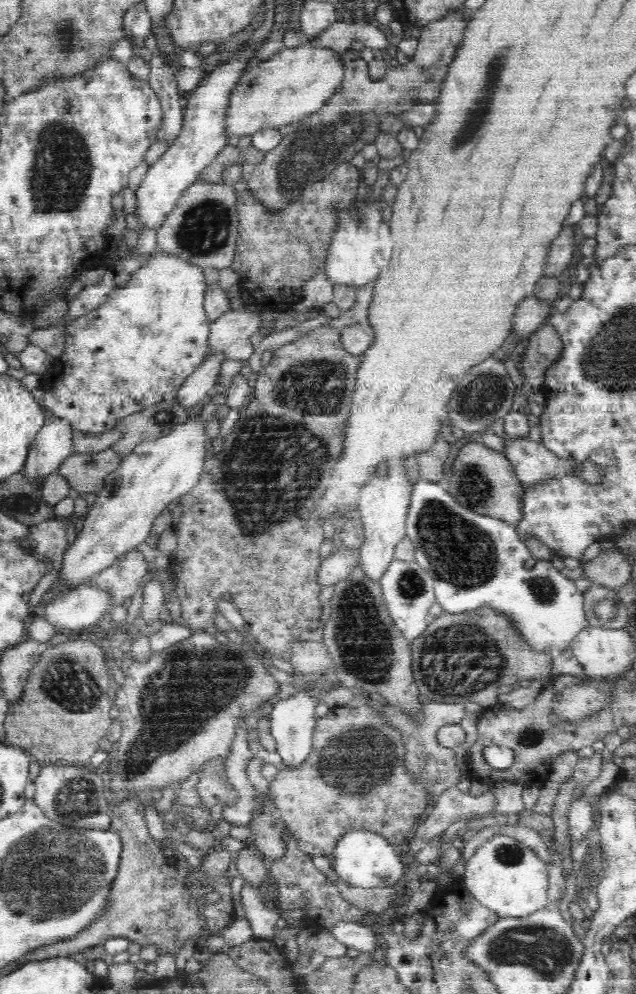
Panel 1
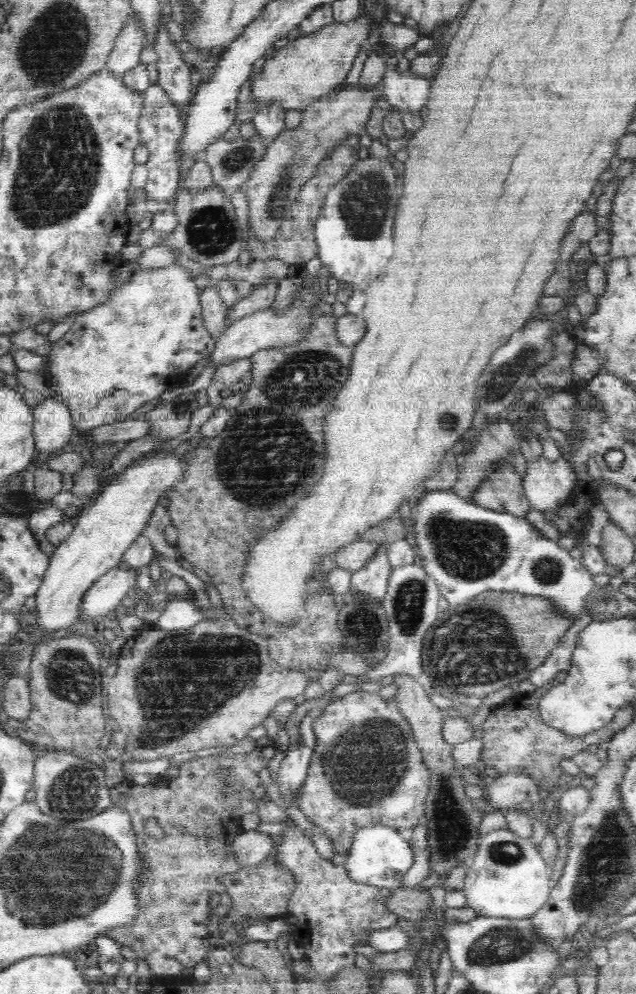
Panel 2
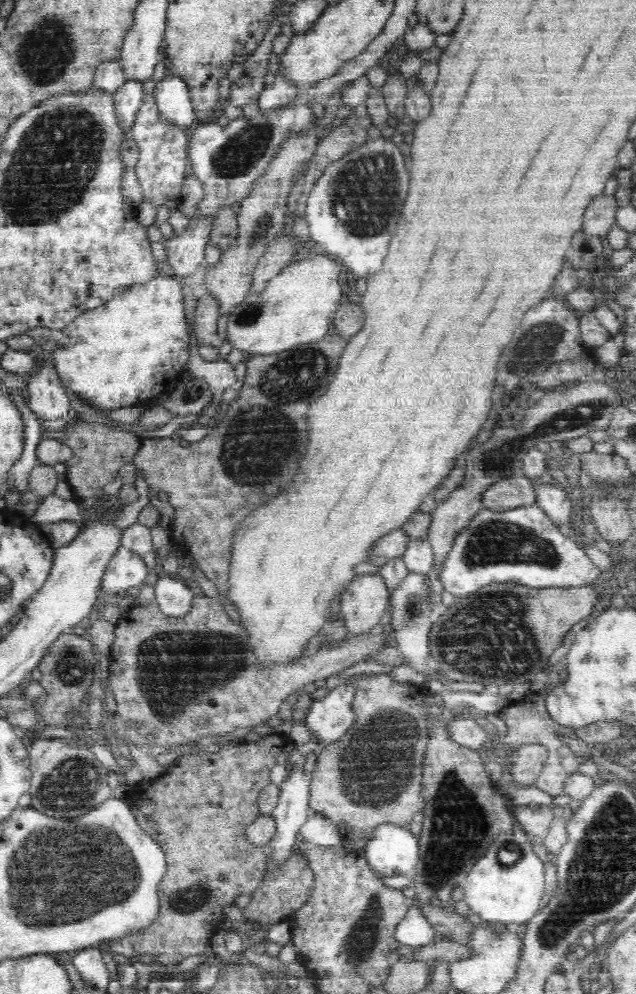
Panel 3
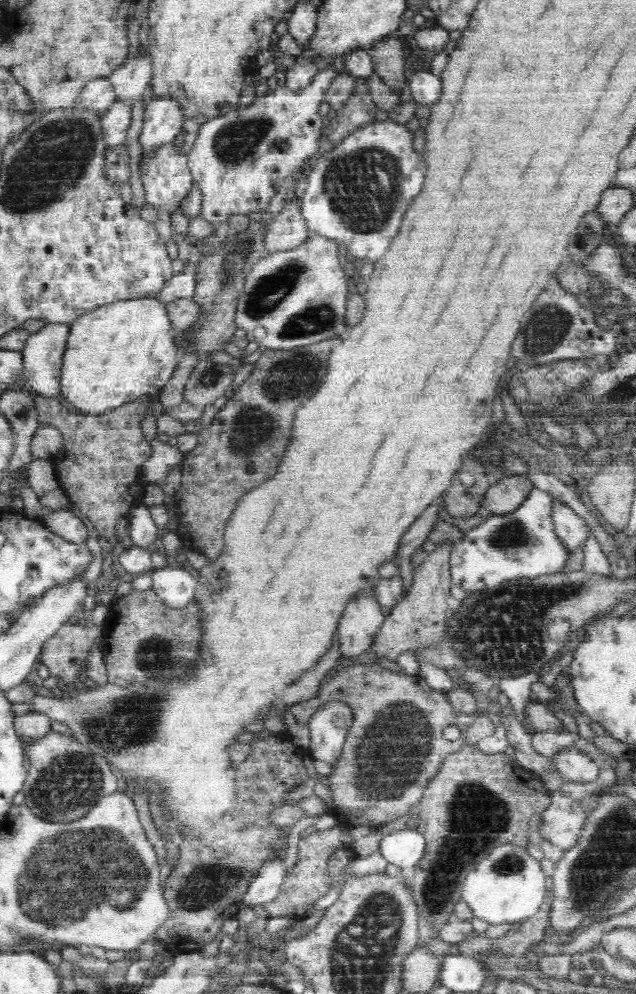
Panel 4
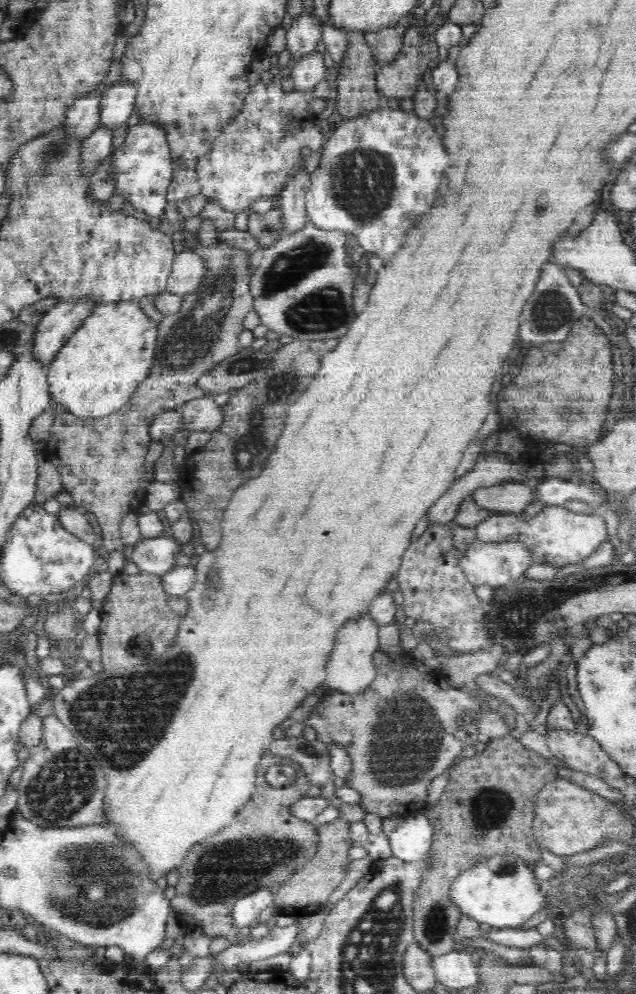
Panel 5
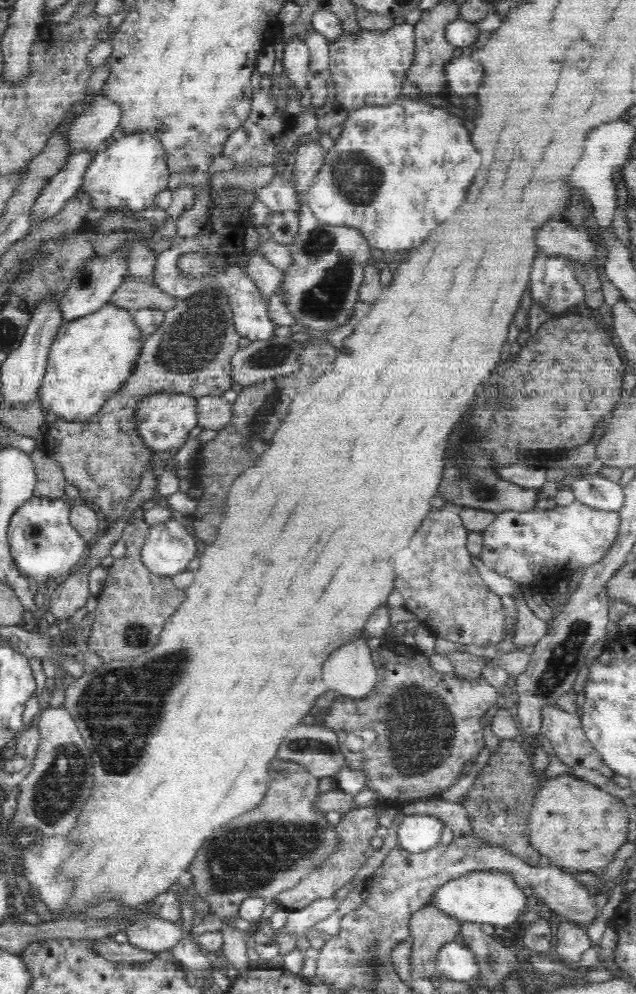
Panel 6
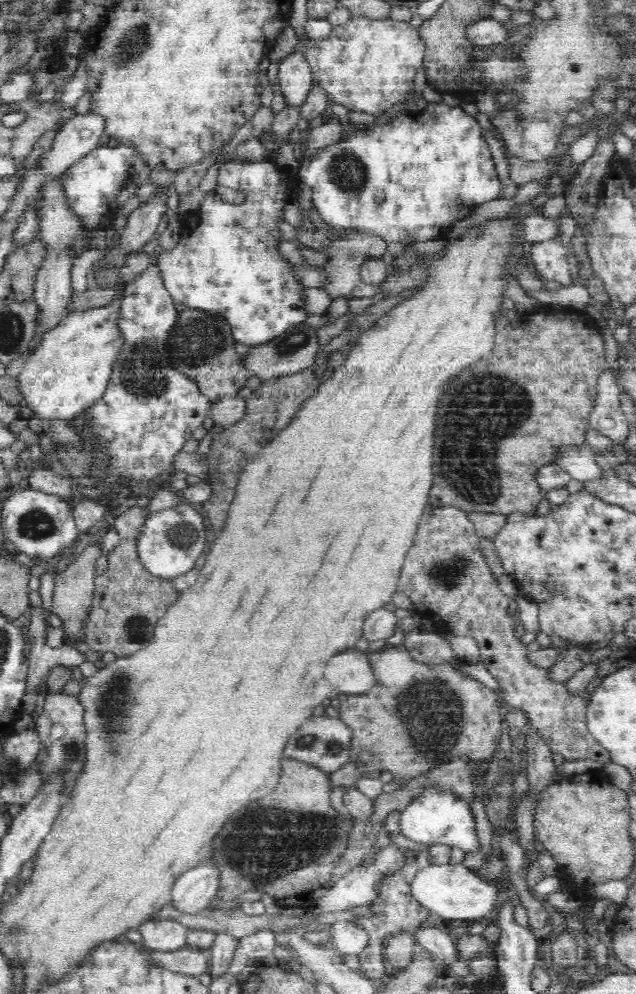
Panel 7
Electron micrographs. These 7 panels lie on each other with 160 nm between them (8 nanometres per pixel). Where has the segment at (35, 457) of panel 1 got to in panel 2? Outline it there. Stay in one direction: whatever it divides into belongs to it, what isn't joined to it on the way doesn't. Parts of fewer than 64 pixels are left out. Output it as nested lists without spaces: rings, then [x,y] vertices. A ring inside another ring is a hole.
[[[47,398],[32,408],[33,435],[40,454],[56,454],[68,446],[72,438],[73,420],[69,408],[55,398]]]

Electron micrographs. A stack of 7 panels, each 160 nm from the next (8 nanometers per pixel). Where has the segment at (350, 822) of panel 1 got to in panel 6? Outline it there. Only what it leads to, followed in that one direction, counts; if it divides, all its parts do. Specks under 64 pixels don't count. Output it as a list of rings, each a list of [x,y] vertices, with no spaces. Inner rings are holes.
[[[398,642],[389,643],[383,652],[372,652],[373,664],[377,669],[375,688],[359,699],[337,694],[324,714],[324,727],[332,729],[338,735],[339,749],[345,756],[345,764],[352,770],[366,772],[366,787],[380,795],[380,801],[392,806],[402,806],[410,802],[439,797],[462,776],[460,770],[467,760],[476,760],[480,750],[485,748],[482,738],[482,716],[500,701],[499,690],[480,677],[475,680],[457,679],[436,672],[428,664],[428,672],[420,668],[426,656],[400,656],[400,660],[392,660],[392,652],[404,652],[404,645]],[[363,729],[371,729],[377,733],[375,741],[368,750],[356,753],[346,746],[344,737]]]

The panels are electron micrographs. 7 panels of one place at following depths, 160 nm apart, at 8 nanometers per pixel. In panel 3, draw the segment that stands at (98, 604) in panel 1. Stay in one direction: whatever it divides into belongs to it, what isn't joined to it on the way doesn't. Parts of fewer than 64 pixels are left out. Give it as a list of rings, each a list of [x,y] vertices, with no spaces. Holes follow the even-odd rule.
[[[121,546],[103,574],[100,586],[102,594],[121,597],[128,588],[139,587],[148,571],[142,556]]]

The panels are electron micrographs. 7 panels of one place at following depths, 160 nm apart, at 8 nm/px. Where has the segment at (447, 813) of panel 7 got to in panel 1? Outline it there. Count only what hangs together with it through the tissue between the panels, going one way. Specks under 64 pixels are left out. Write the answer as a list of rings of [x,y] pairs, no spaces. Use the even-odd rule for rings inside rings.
[[[366,829],[352,830],[343,834],[336,843],[330,861],[339,878],[355,887],[392,887],[401,880],[403,875],[404,860],[402,860],[399,847],[392,845],[379,833]]]

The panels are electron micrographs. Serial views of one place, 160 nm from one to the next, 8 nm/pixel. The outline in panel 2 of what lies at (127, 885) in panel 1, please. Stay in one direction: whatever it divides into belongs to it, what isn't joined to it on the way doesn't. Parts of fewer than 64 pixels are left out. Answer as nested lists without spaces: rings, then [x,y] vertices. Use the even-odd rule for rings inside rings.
[[[260,746],[260,748],[256,748],[256,750],[254,750],[254,752],[250,752],[250,754],[240,754],[240,756],[228,756],[228,758],[218,758],[218,755],[223,755],[223,754],[216,754],[216,758],[214,758],[214,755],[208,755],[208,758],[200,758],[199,755],[197,754],[194,758],[182,763],[179,766],[180,769],[179,769],[178,776],[176,776],[176,779],[173,779],[172,782],[166,782],[166,779],[167,779],[166,777],[160,778],[160,780],[164,780],[164,782],[160,782],[160,780],[158,780],[158,782],[156,782],[156,784],[160,784],[160,786],[158,786],[158,788],[152,788],[152,786],[148,786],[148,785],[136,786],[136,784],[134,784],[130,781],[127,781],[127,780],[125,780],[123,783],[112,785],[109,788],[111,804],[119,804],[119,806],[121,806],[131,816],[132,830],[133,830],[133,832],[136,832],[136,836],[135,836],[136,840],[140,840],[140,852],[144,852],[144,860],[148,860],[148,876],[144,876],[144,884],[139,884],[139,887],[140,887],[140,916],[137,916],[136,920],[132,920],[132,924],[124,924],[123,927],[112,929],[112,932],[108,932],[108,937],[110,937],[110,939],[118,942],[118,944],[120,944],[122,946],[128,946],[128,948],[131,948],[132,950],[134,950],[134,952],[136,952],[136,954],[138,954],[138,956],[140,956],[140,958],[142,958],[142,960],[146,960],[146,962],[148,962],[148,966],[150,966],[150,968],[149,968],[150,971],[154,970],[155,974],[160,974],[160,978],[178,977],[178,974],[180,974],[180,972],[182,972],[182,970],[184,970],[184,968],[193,969],[194,966],[196,966],[196,964],[198,964],[198,962],[205,961],[205,958],[207,957],[207,955],[211,953],[209,950],[210,950],[211,944],[214,940],[210,940],[210,932],[208,932],[208,926],[207,926],[208,910],[210,910],[210,907],[208,907],[208,904],[210,902],[210,896],[212,896],[212,894],[221,894],[221,893],[226,892],[226,887],[224,887],[224,885],[222,885],[222,883],[220,883],[220,881],[218,881],[218,878],[220,878],[220,876],[224,876],[224,874],[228,874],[228,872],[236,872],[236,870],[241,868],[241,866],[237,863],[237,860],[235,859],[235,853],[232,850],[232,843],[234,842],[234,839],[242,832],[242,829],[241,829],[242,828],[241,827],[242,814],[240,814],[240,818],[238,818],[238,816],[236,816],[236,814],[234,814],[234,806],[236,806],[236,804],[238,804],[238,800],[236,800],[236,794],[232,794],[232,796],[226,796],[226,798],[224,798],[224,796],[222,796],[222,794],[220,794],[220,786],[222,786],[222,784],[224,784],[224,782],[222,782],[222,780],[218,780],[218,778],[216,778],[216,776],[214,776],[214,772],[216,772],[216,770],[226,770],[226,768],[232,768],[232,774],[230,774],[230,788],[232,788],[232,790],[234,790],[234,792],[236,792],[236,790],[240,790],[240,788],[248,788],[248,790],[252,790],[252,788],[256,788],[256,786],[258,786],[258,784],[260,784],[260,778],[258,778],[258,776],[256,776],[256,772],[258,772],[258,770],[260,770],[260,768],[264,768],[268,764],[268,762],[270,762],[270,756],[268,756],[268,754],[266,754],[266,750],[264,750],[264,746]],[[150,817],[156,818],[156,820],[158,821],[158,824],[164,829],[164,836],[162,836],[162,838],[160,838],[160,839],[154,838],[146,831],[146,826],[144,825],[144,823]]]

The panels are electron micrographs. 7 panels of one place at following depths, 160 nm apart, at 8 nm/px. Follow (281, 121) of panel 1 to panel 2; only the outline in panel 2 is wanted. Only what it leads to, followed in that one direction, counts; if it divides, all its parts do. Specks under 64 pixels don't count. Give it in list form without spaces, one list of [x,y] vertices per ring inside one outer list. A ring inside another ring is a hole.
[[[366,14],[360,20],[330,22],[318,32],[302,34],[302,38],[290,41],[263,64],[260,73],[252,74],[249,93],[255,98],[255,105],[279,104],[286,110],[304,110],[328,95],[343,84],[370,30],[372,16]]]

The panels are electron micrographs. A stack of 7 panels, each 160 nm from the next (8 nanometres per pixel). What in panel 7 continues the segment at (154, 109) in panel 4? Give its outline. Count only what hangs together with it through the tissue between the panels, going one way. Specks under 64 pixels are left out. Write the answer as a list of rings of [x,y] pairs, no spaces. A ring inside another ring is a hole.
[[[118,143],[117,146],[96,146],[84,155],[64,174],[64,193],[68,196],[70,207],[81,220],[88,232],[108,226],[117,209],[136,196],[143,183],[150,181],[152,169],[134,150],[132,143]]]

